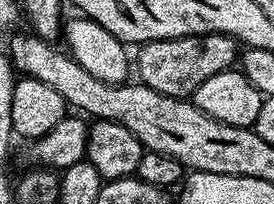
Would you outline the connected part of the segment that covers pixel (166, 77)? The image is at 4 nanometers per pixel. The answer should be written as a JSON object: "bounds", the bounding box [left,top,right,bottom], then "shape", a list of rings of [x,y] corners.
{"bounds":[134,33,238,98],"shape":[[[203,33],[200,37],[175,37],[165,41],[150,41],[139,46],[140,54],[135,54],[134,69],[140,72],[139,80],[146,87],[158,91],[167,97],[191,98],[206,79],[219,73],[229,72],[238,61],[238,42],[235,37],[227,37],[225,33]]]}

